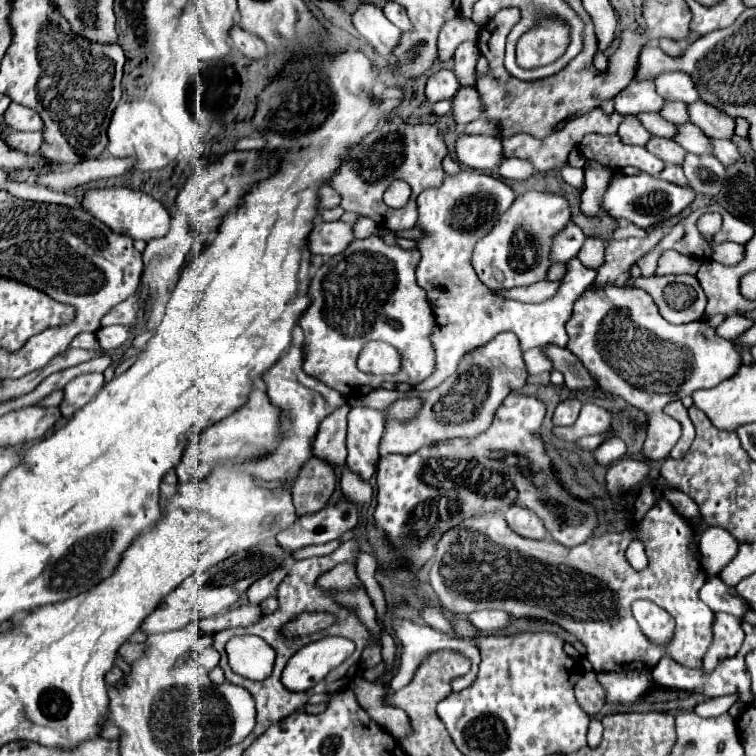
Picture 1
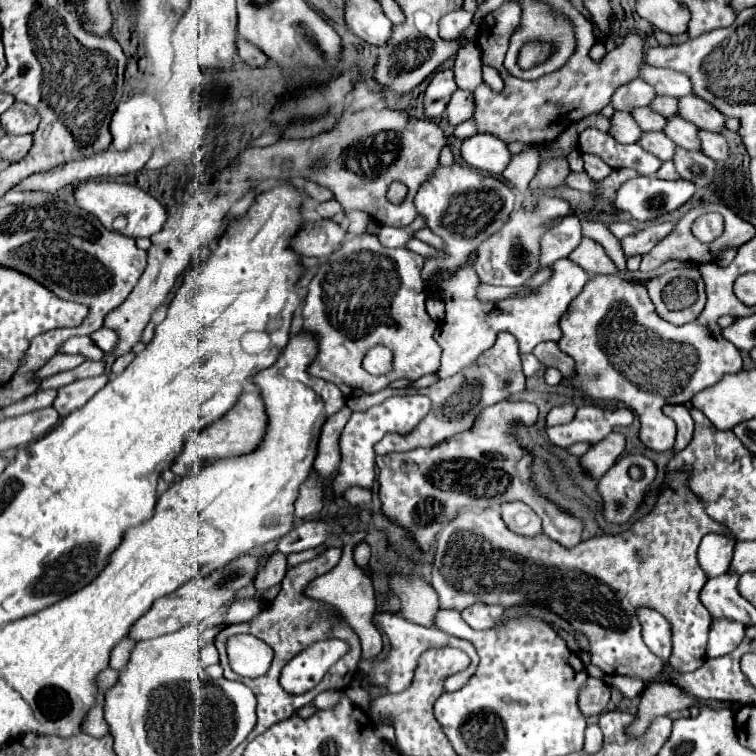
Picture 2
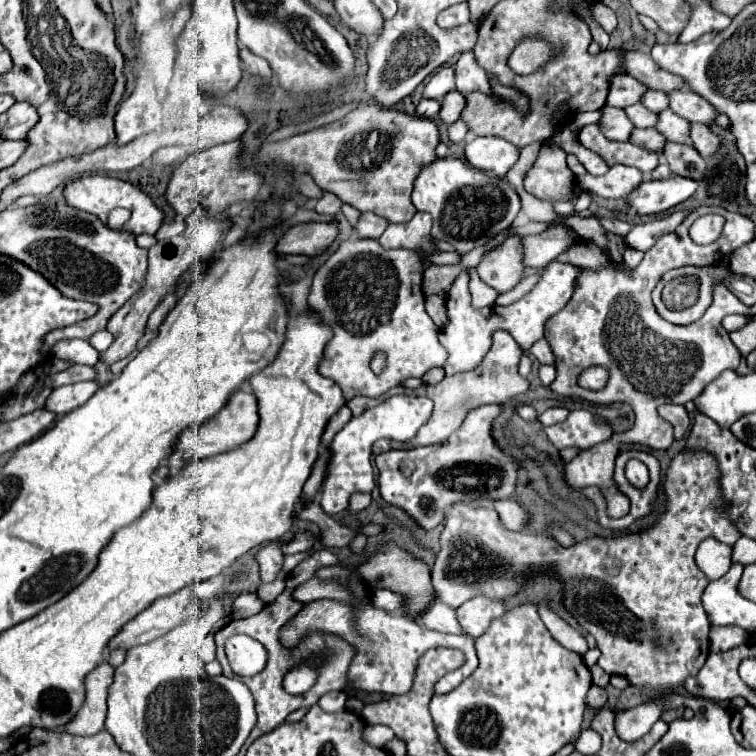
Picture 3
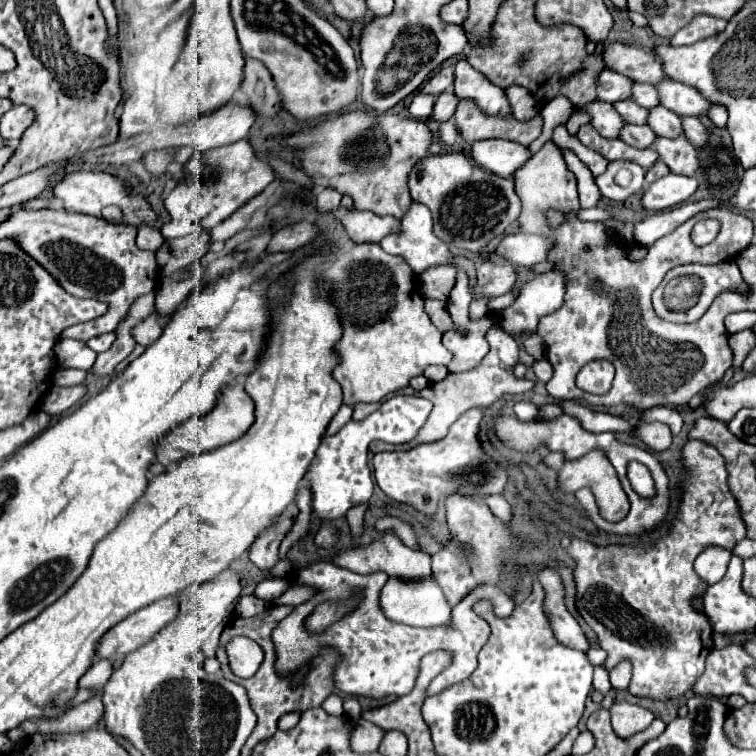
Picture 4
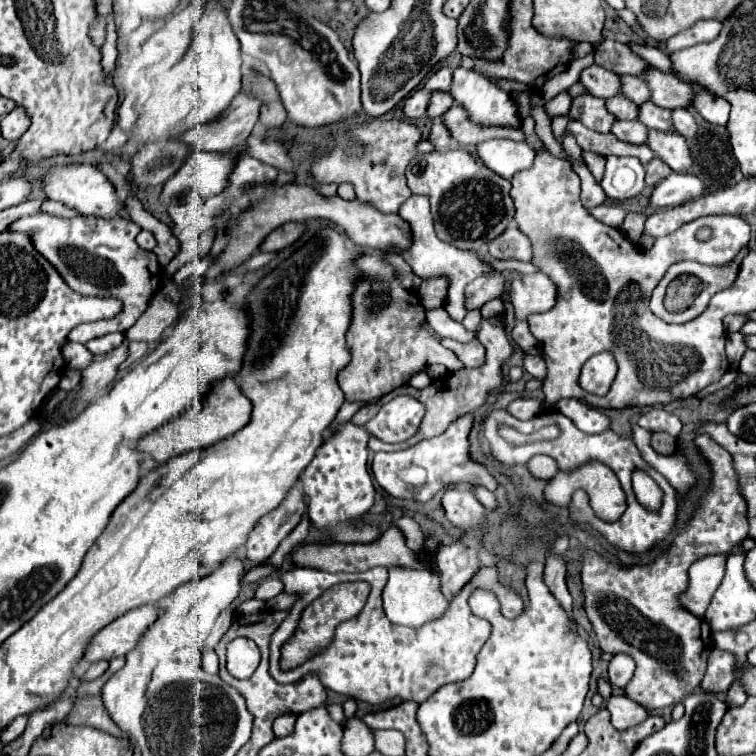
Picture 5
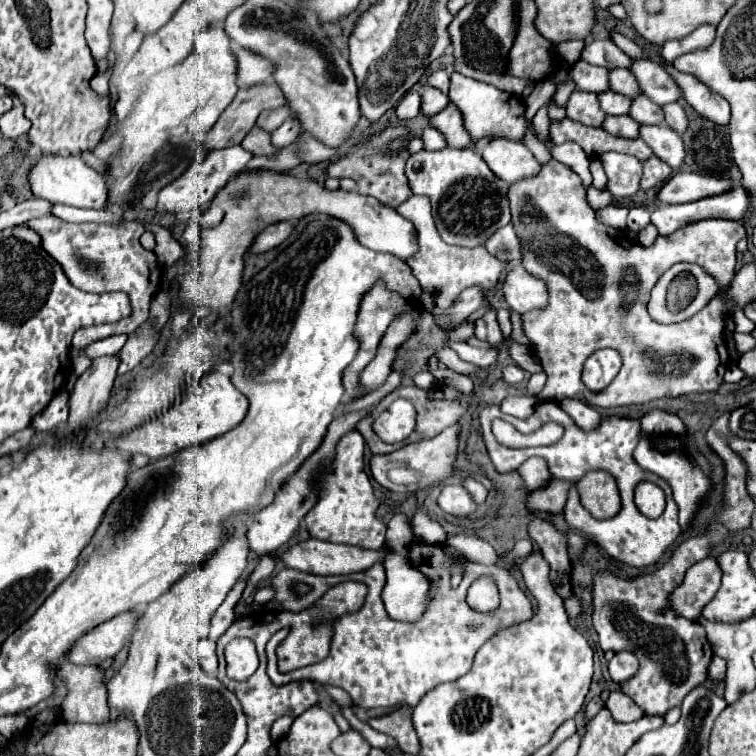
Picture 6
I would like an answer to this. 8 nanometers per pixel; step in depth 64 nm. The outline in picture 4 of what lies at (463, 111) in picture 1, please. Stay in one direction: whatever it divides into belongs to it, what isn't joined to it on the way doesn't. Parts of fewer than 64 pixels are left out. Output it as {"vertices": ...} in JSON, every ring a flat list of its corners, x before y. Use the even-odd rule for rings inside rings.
{"vertices":[[444,92,444,94,440,94,438,96,438,100,436,100,436,104,434,104,434,112,432,112,432,118,434,120,438,120,438,122,444,122,444,120,448,120,450,116,452,116,452,112,456,110,456,104,458,104,458,100,456,100,456,96,450,92]]}

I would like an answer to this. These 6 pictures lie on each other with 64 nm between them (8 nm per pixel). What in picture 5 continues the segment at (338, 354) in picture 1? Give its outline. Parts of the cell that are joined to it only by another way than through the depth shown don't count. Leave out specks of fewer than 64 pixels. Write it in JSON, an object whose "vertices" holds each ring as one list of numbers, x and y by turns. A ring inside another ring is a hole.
{"vertices":[[372,250,372,256,364,256,364,260,360,260,360,268,368,272,368,280,364,280,364,284,360,284,360,288,354,292,352,324,346,334,348,346,352,350,352,360,348,368,338,374,340,388,344,390,348,402,384,396,402,386,410,374,418,372,418,368,430,364,444,364,450,372,460,372,466,368,452,350,446,350,438,342,436,336,420,330,426,314,420,306,418,294,404,292,404,288,396,284,392,268,384,268,376,256,380,256,380,252],[398,346,402,352,406,352,402,358,398,358]]}

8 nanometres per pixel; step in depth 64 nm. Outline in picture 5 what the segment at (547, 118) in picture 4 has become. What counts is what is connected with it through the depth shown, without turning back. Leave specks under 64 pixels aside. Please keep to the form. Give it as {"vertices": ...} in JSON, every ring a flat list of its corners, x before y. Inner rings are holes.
{"vertices":[[568,90,560,92,556,98,552,98,544,108,548,112,548,116,556,116,556,114,568,114,568,108,570,108,570,102,572,102,572,96]]}

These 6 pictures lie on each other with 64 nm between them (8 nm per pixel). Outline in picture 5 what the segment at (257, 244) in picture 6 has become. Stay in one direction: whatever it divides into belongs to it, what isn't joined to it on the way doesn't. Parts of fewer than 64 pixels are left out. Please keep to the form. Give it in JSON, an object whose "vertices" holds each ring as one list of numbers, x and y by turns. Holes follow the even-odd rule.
{"vertices":[[300,222,282,224,266,236,266,240,260,244,260,252,278,252,278,250,290,246,292,242,296,242,302,232,304,232,304,224,300,224]]}

